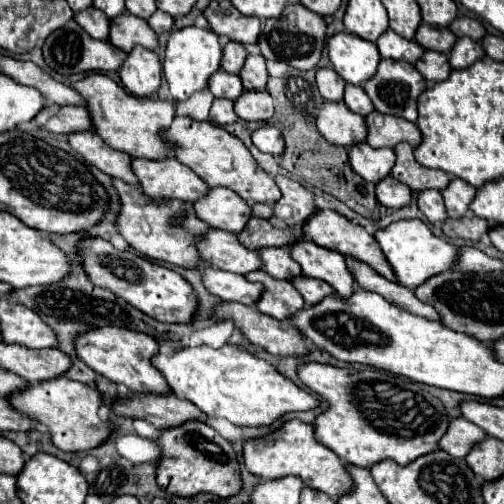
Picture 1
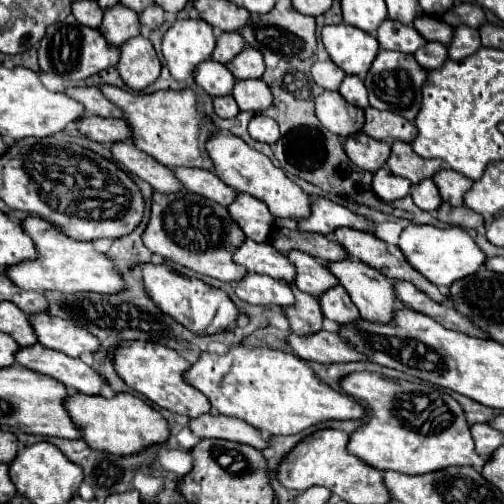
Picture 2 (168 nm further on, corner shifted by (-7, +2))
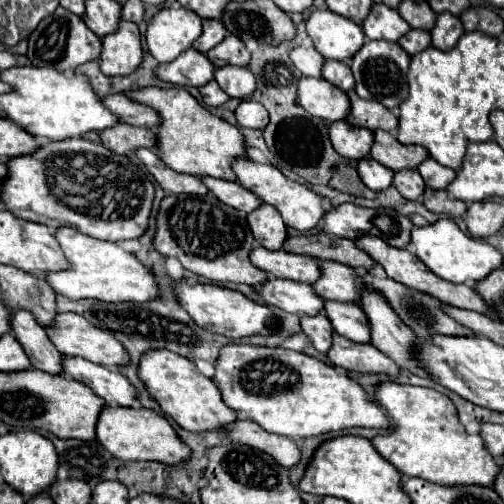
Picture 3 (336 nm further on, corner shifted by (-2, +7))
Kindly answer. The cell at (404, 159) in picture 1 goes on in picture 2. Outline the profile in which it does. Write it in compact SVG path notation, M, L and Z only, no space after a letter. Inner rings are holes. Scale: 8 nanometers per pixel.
M396 141L396 143L392 143L392 155L390 155L386 167L394 175L406 177L416 185L424 179L432 179L442 169L442 161L440 159L420 159L412 151L412 145Z

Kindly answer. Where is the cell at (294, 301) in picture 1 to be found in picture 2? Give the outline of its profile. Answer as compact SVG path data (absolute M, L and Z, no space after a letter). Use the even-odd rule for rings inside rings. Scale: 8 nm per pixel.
M288 283L288 287L292 289L294 297L296 297L294 305L282 307L282 311L290 323L290 329L294 333L316 333L316 331L320 331L324 315L322 315L318 299L310 293L294 289L294 283Z

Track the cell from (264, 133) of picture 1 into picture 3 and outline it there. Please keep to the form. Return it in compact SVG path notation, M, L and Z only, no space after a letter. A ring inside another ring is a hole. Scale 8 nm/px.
M241 100L241 104L235 108L235 118L237 118L239 126L259 128L259 130L263 130L269 120L263 104L259 104L255 100Z

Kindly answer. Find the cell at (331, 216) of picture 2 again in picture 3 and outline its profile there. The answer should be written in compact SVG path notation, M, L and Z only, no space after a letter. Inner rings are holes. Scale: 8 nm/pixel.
M343 204L343 206L333 208L333 210L329 210L325 214L325 218L321 220L321 228L327 234L349 238L349 240L355 240L355 238L361 238L361 236L371 234L371 236L381 238L389 246L407 248L409 242L411 242L413 222L411 222L409 216L399 214L395 208L381 208L381 206L379 208L361 208L361 206L355 206L355 204Z

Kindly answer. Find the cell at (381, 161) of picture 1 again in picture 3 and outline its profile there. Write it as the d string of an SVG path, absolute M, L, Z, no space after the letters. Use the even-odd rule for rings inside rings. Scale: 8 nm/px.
M341 120L329 124L329 140L341 156L359 160L365 158L373 146L373 132L367 128L351 126L345 120Z

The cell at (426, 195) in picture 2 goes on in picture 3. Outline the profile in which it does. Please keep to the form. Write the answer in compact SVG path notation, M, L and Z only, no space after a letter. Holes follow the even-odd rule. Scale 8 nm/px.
M399 170L393 176L393 186L407 200L419 200L425 190L425 182L417 170Z

